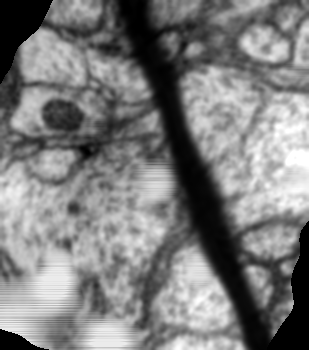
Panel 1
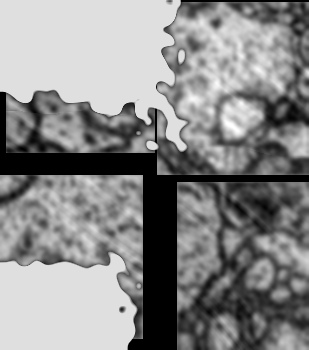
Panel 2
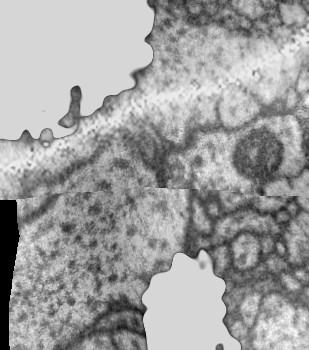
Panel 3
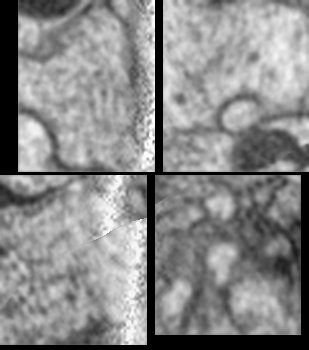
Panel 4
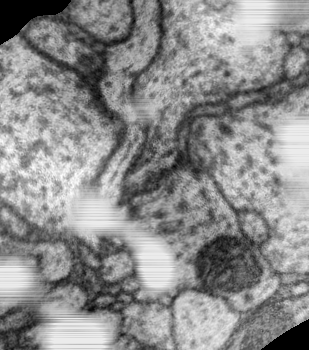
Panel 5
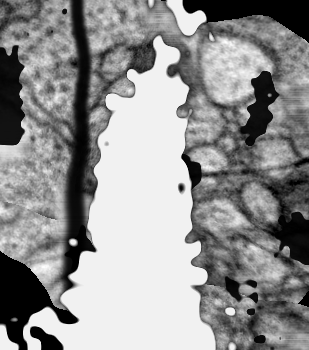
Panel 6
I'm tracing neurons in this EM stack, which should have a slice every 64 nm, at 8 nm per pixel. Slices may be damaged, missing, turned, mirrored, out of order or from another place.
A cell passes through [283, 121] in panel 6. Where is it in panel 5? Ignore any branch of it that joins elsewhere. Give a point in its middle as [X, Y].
[151, 326]

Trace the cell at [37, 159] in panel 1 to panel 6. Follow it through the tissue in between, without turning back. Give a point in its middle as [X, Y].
[117, 62]

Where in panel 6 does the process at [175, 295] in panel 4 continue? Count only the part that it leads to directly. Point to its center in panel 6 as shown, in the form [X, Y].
[266, 269]

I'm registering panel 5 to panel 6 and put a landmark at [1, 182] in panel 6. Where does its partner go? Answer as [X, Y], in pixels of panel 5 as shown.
[202, 26]

